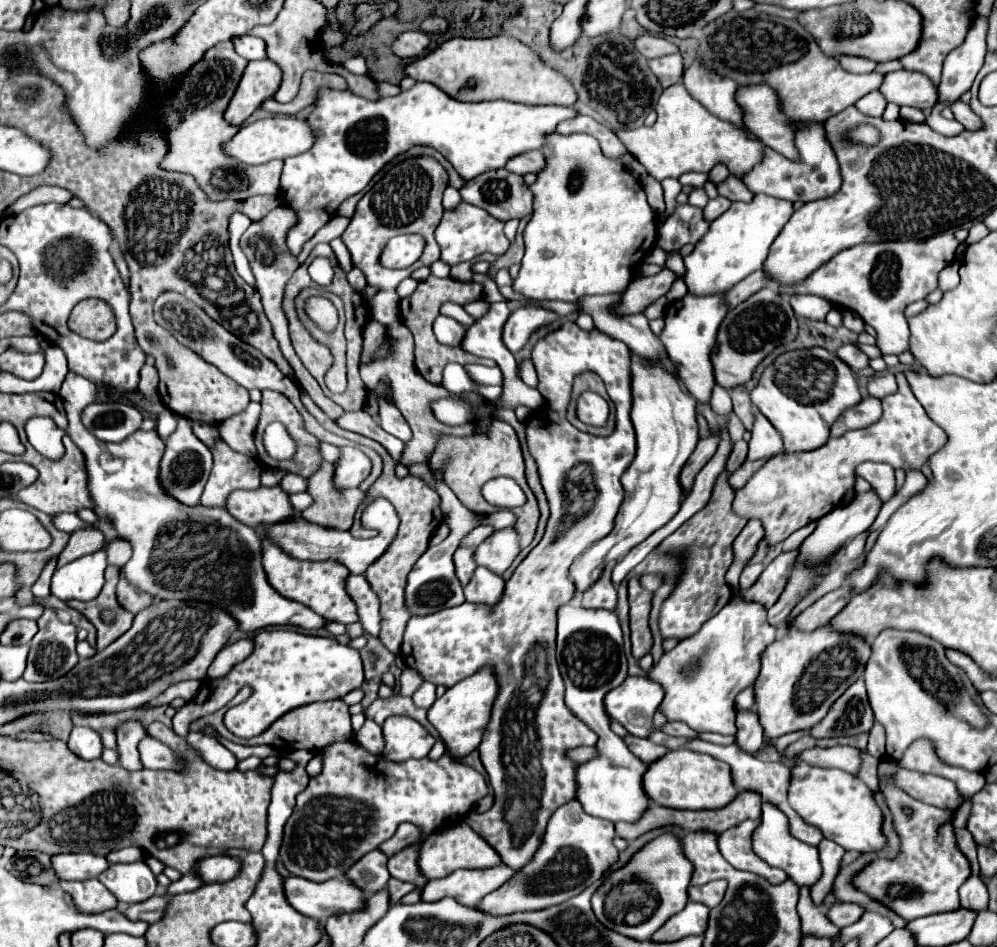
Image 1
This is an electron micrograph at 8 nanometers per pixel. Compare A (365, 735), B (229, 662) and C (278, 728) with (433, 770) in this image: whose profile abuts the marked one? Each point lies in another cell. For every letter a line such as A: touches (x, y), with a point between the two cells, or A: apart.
A: touches (366, 749)
B: apart
C: touches (336, 743)

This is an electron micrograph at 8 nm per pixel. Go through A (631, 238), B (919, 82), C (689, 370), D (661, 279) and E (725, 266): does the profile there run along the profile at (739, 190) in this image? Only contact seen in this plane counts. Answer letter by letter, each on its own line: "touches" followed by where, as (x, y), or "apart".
A: apart
B: apart
C: apart
D: apart
E: touches (744, 201)

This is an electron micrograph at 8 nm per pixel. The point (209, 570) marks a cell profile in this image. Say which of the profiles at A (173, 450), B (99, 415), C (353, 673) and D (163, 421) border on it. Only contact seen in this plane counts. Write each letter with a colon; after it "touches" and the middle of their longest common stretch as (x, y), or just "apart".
A: touches (163, 486)
B: touches (94, 435)
C: touches (264, 628)
D: touches (159, 435)

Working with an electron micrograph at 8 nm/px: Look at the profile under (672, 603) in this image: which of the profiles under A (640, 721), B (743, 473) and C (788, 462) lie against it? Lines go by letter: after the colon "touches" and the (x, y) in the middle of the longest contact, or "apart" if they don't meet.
A: apart
B: touches (730, 484)
C: touches (732, 511)

